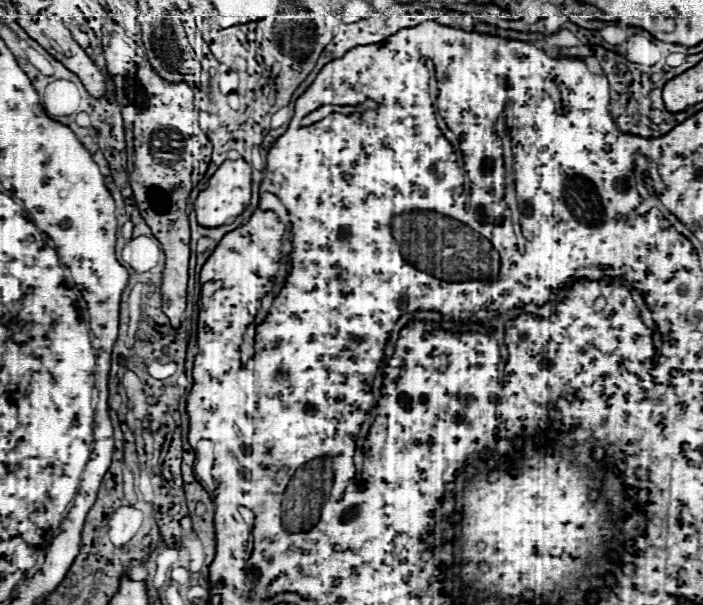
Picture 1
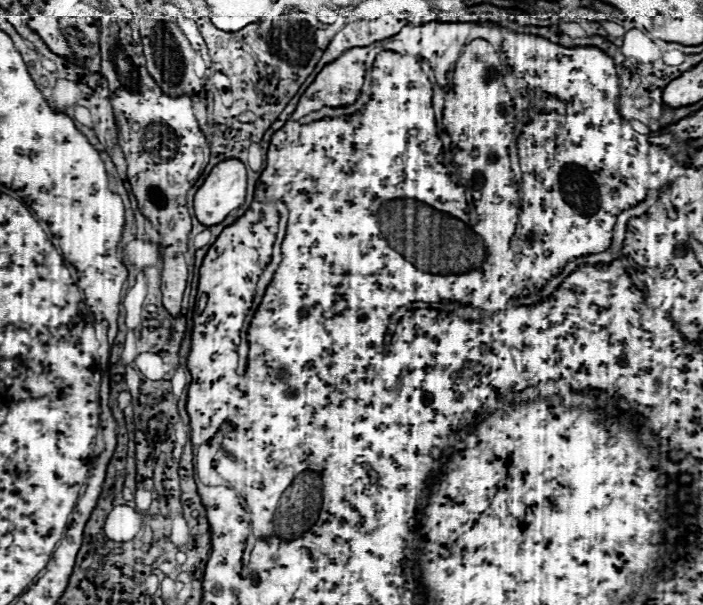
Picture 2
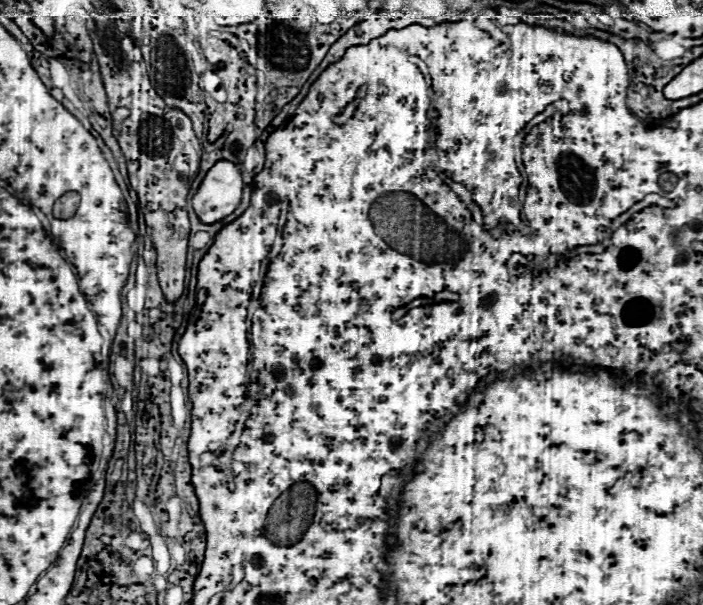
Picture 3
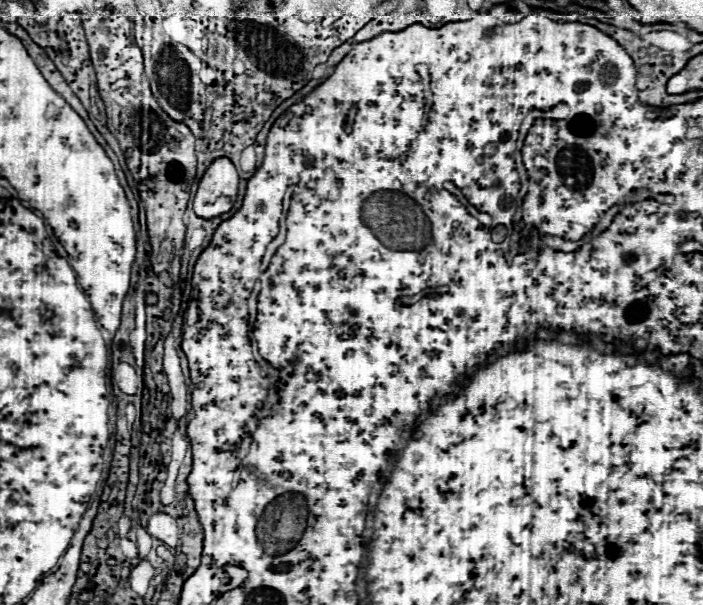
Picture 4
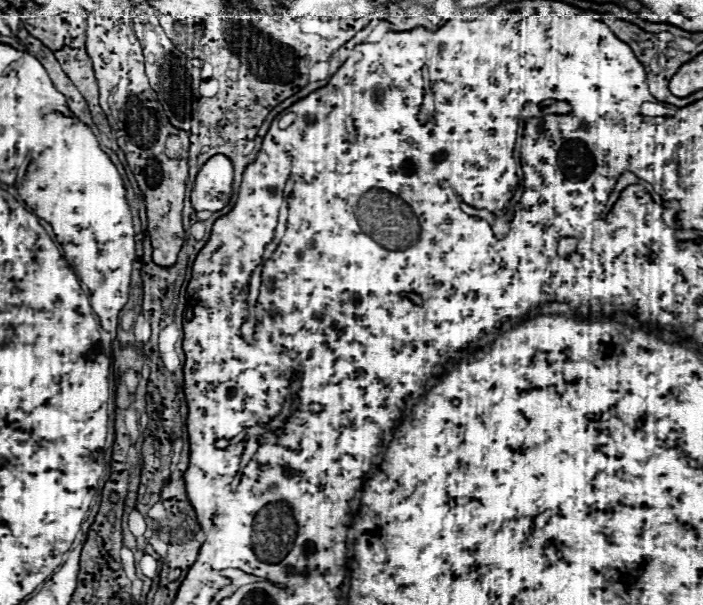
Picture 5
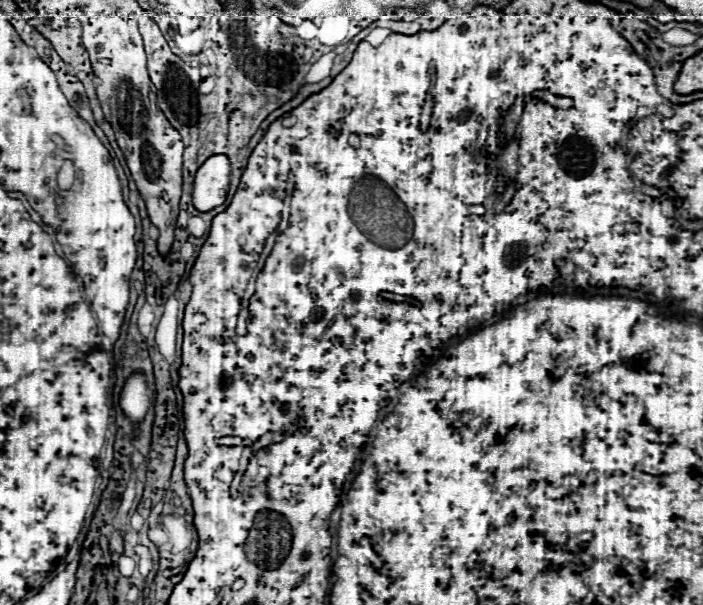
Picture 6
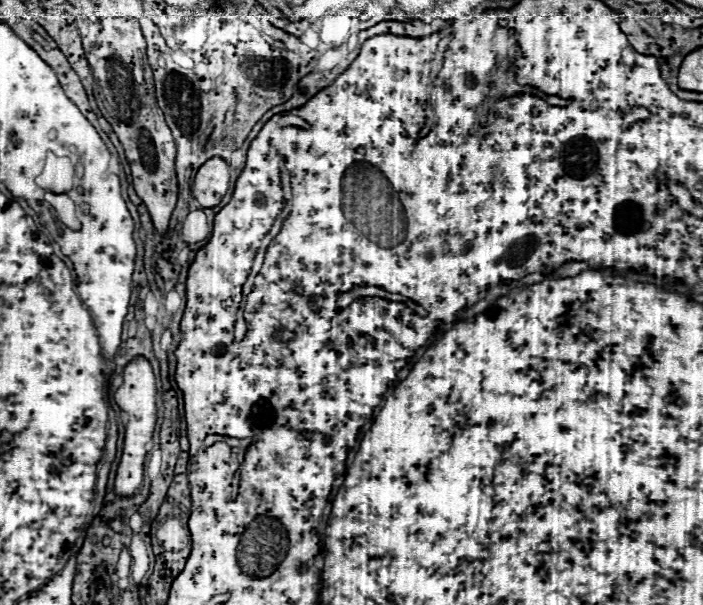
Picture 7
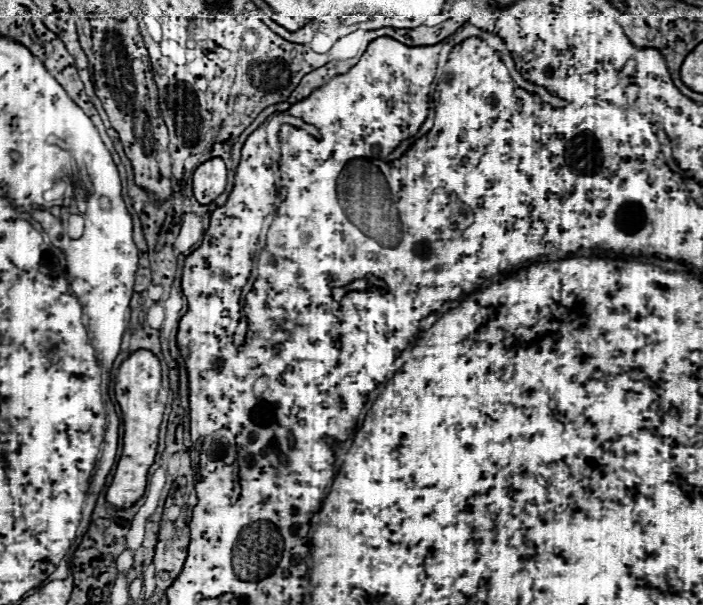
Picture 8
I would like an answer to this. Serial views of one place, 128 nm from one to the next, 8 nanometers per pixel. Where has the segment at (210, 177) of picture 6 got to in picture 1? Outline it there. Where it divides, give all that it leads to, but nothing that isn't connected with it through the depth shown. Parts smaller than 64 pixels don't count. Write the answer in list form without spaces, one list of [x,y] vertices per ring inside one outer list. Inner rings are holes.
[[[224,160],[214,176],[208,180],[208,188],[202,190],[194,202],[194,210],[198,214],[198,224],[206,228],[222,226],[226,218],[242,214],[242,210],[250,202],[250,164],[244,160]]]

